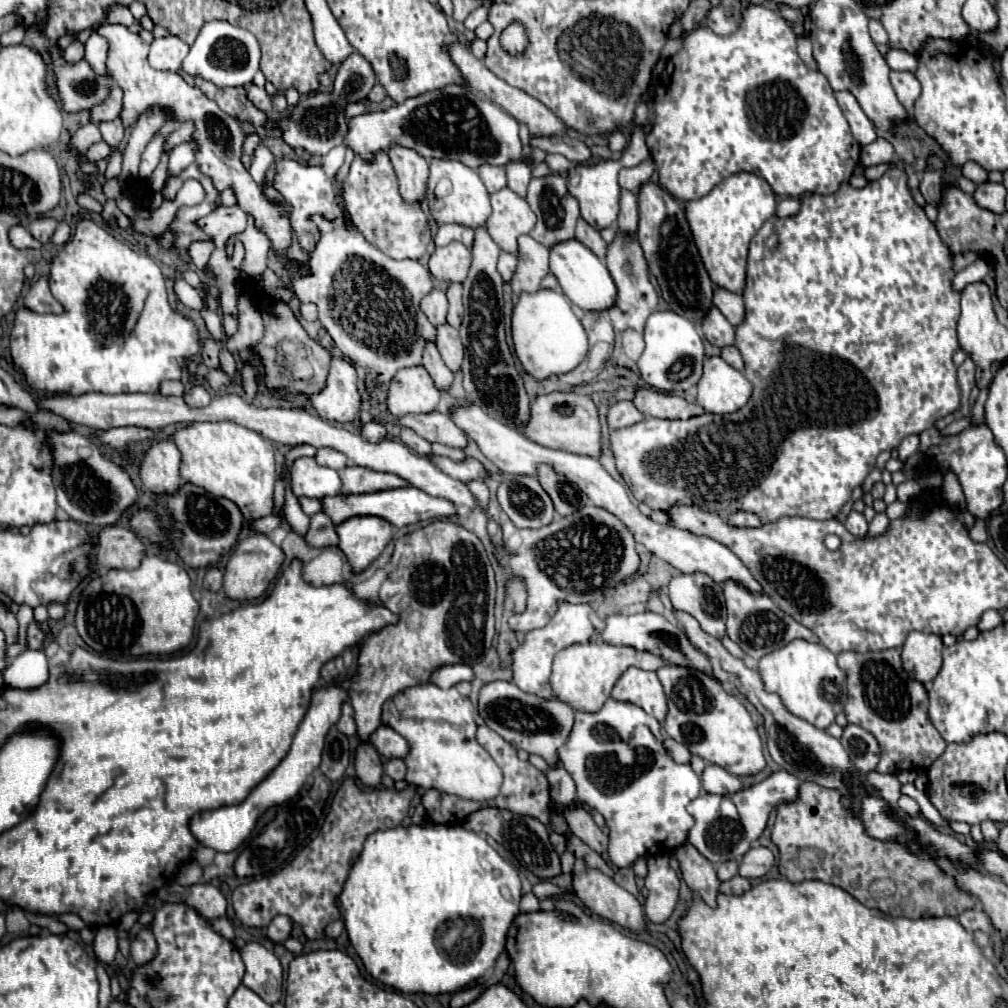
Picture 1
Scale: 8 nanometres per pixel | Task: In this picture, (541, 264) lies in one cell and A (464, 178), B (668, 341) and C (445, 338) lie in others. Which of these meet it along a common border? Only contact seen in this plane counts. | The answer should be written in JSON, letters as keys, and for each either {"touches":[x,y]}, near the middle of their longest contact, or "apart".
{"A":"apart","B":"apart","C":"apart"}

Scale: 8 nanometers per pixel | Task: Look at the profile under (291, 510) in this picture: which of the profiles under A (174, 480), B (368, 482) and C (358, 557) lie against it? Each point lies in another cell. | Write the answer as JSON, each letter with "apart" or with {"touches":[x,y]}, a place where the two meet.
{"A":"apart","B":"apart","C":"apart"}

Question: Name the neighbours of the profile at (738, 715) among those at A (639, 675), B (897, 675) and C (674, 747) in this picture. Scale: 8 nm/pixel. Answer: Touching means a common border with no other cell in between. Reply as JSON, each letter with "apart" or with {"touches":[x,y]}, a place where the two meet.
{"A":{"touches":[664,694]},"B":"apart","C":{"touches":[677,741]}}

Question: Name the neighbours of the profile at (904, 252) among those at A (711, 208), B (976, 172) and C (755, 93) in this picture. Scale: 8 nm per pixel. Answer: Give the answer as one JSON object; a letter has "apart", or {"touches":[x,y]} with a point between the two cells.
{"A":{"touches":[748,251]},"B":"apart","C":{"touches":[826,193]}}

